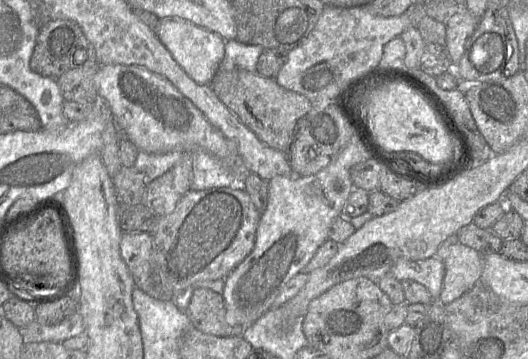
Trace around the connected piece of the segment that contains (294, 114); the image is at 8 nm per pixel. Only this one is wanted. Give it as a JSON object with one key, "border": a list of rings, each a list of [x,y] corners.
{"border":[[[220,64],[209,85],[219,100],[262,142],[281,152],[287,151],[299,120],[312,108],[306,96],[281,87],[273,78],[240,68],[223,69]]]}

